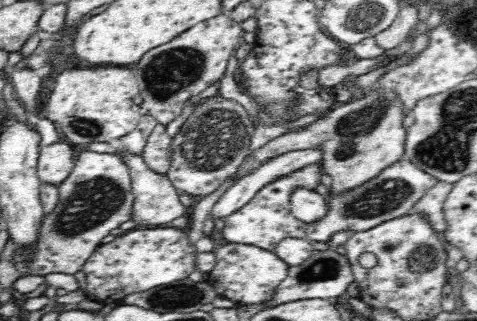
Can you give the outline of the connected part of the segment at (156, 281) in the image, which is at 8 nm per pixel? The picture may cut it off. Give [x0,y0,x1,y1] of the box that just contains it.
[83,227,198,303]

